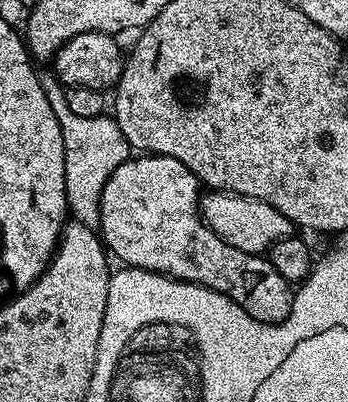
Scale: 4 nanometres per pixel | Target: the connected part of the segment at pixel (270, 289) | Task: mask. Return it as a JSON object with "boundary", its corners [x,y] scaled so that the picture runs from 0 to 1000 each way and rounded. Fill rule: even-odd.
{"boundary":[[[420,378],[405,388],[371,391],[313,438],[287,488],[284,552],[276,562],[307,624],[325,639],[330,632],[351,649],[342,654],[365,664],[434,672],[520,701],[609,716],[690,756],[690,766],[701,766],[701,776],[713,776],[713,786],[739,801],[816,801],[839,776],[845,754],[836,704],[822,701],[793,667],[782,667],[773,639],[690,627],[690,617],[667,617],[667,607],[621,587],[621,577],[609,577],[609,567],[580,547],[569,473],[569,440],[494,388]]]}

